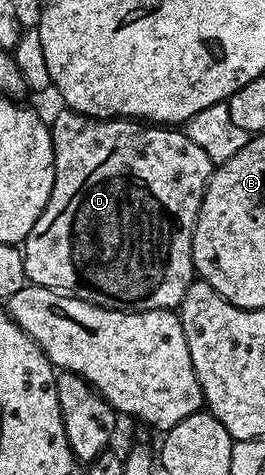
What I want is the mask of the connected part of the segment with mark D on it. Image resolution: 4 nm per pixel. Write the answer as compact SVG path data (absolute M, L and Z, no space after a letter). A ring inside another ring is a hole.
M60 108L60 111L50 118L50 129L54 148L54 188L50 192L46 208L40 213L34 228L30 228L22 243L29 283L50 288L58 294L68 294L71 298L86 300L107 310L176 310L194 284L192 237L208 181L212 179L214 165L210 157L187 137L183 129L161 128L140 120L91 118L78 113L77 110Z

